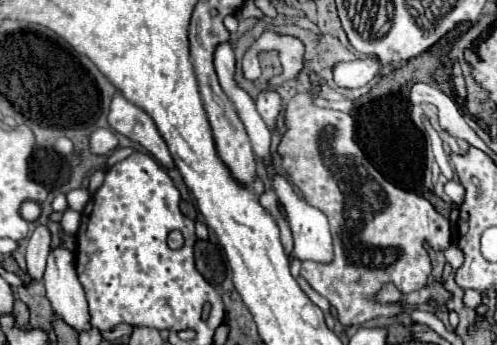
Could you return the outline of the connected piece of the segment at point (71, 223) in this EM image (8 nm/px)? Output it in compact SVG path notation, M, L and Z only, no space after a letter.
M68 209L68 211L64 213L60 225L62 225L64 231L68 231L68 233L76 233L76 231L78 231L78 225L80 225L80 213Z

